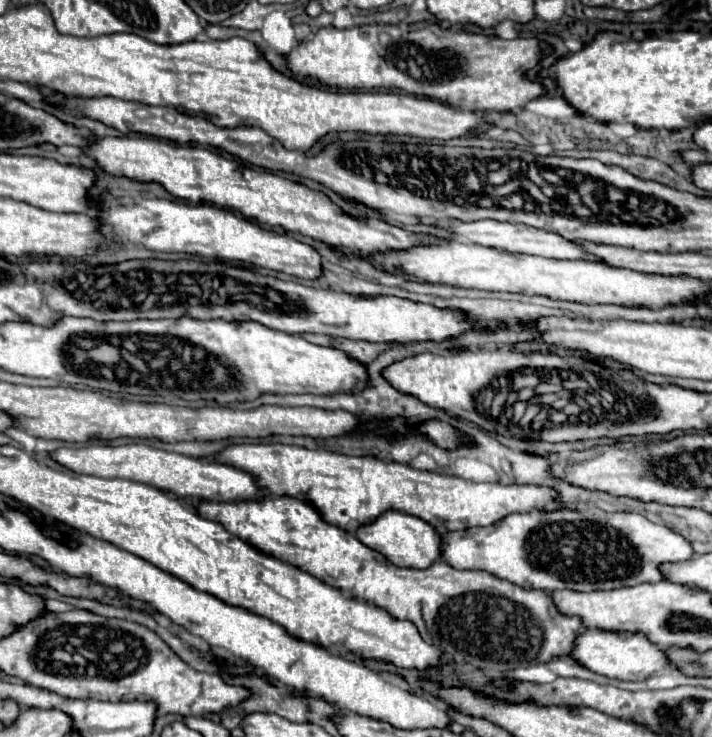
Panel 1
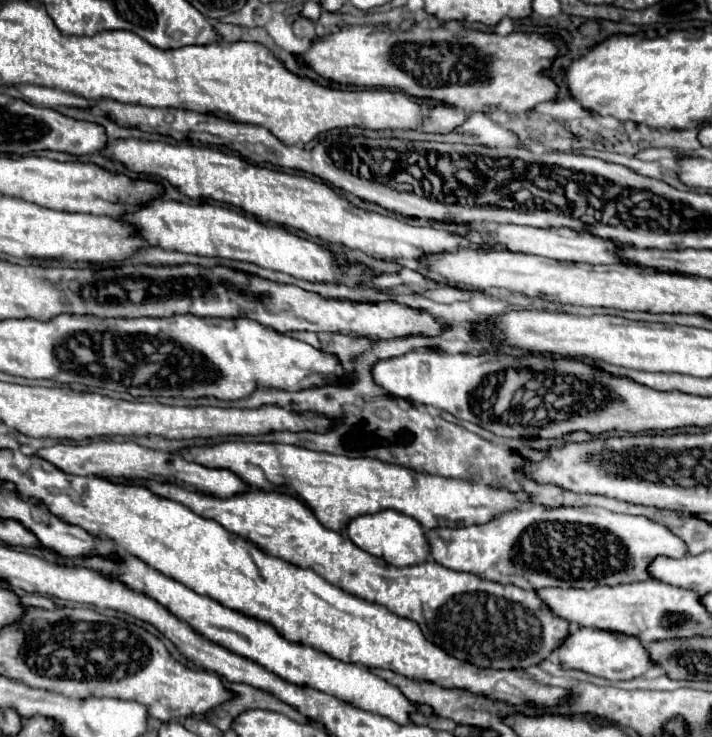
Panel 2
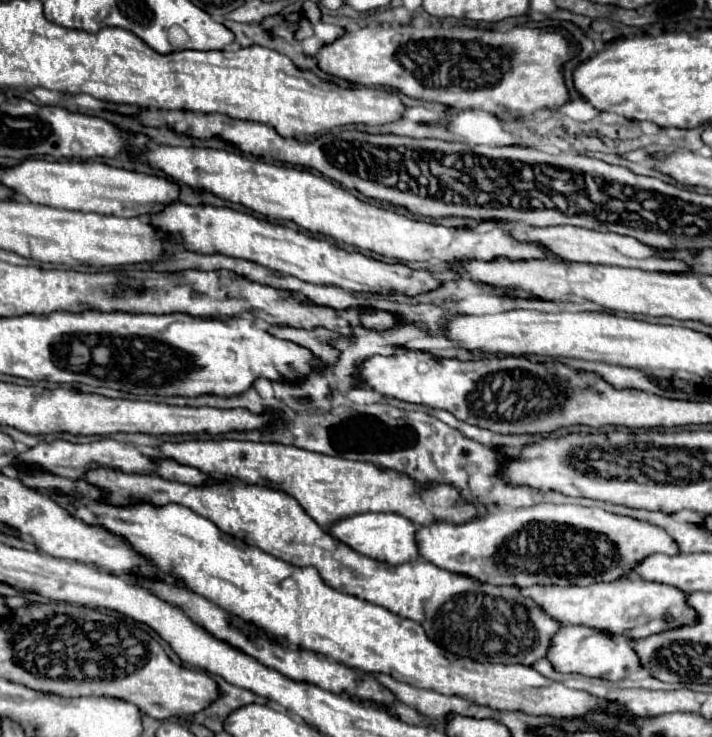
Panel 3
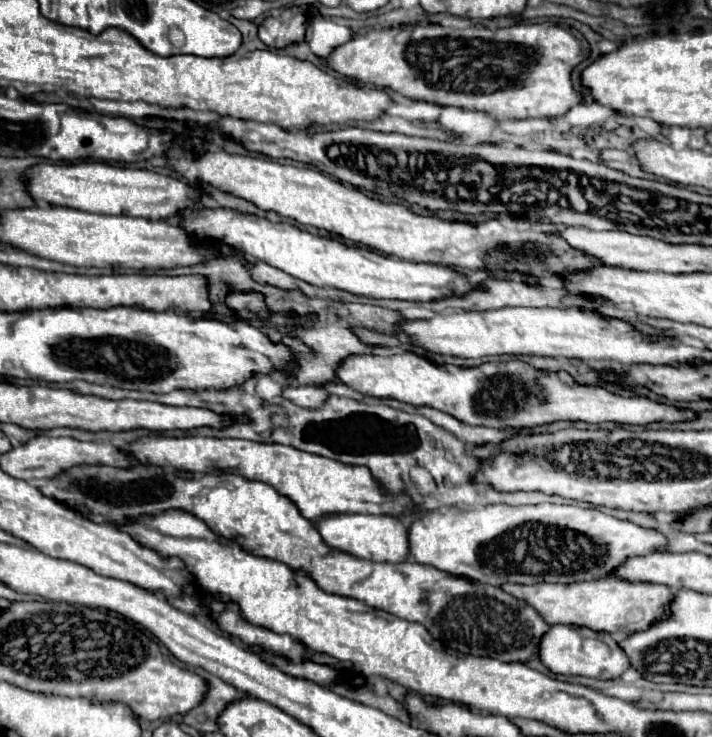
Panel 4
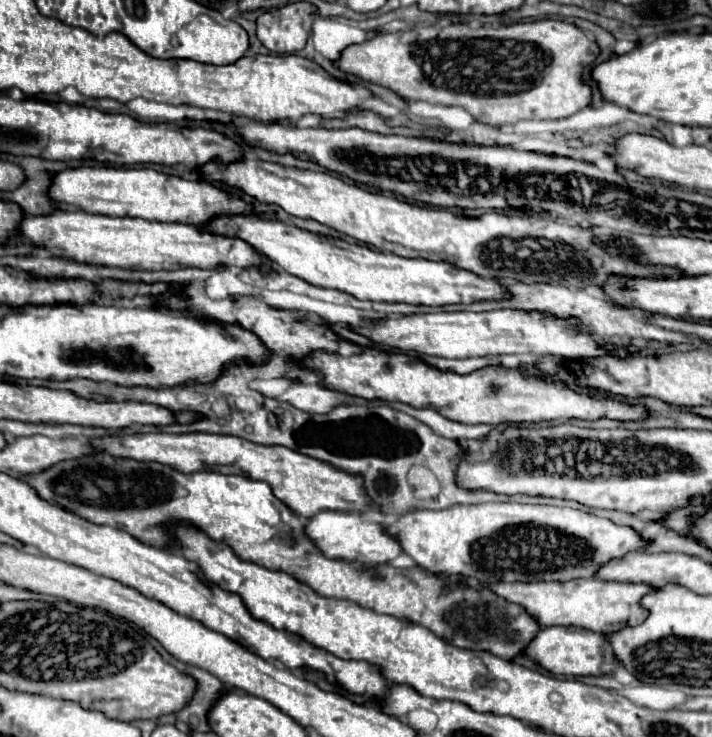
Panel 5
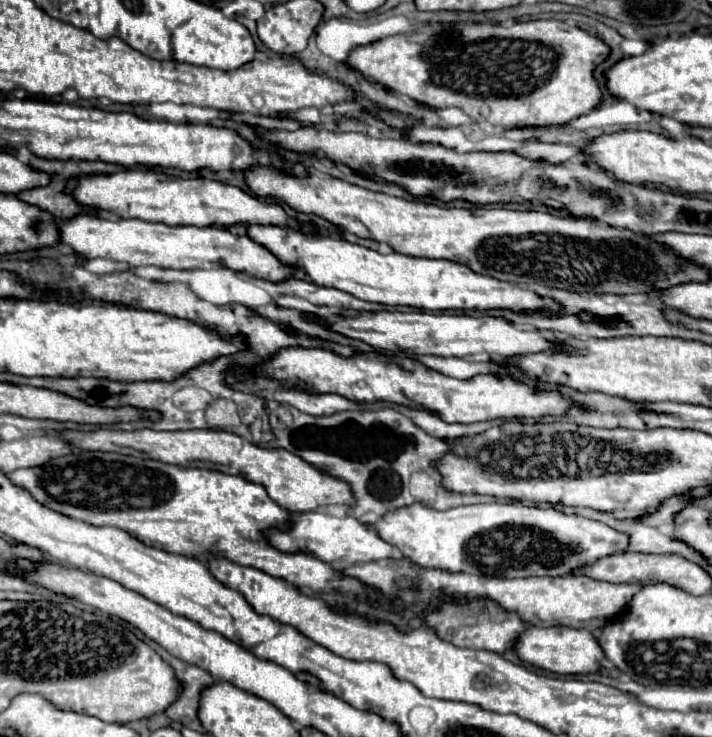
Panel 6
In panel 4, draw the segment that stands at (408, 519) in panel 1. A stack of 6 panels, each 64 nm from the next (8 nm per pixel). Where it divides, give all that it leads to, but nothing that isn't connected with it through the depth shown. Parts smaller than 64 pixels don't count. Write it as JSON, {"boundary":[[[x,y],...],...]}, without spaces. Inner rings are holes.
{"boundary":[[[334,514],[324,516],[318,524],[318,532],[322,538],[338,550],[346,550],[358,558],[374,560],[374,562],[402,562],[410,556],[408,544],[408,526],[402,518],[388,516],[388,514]]]}

